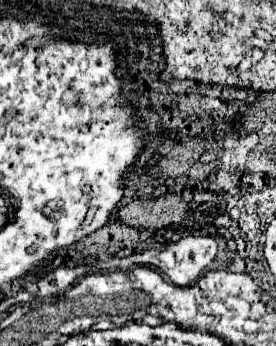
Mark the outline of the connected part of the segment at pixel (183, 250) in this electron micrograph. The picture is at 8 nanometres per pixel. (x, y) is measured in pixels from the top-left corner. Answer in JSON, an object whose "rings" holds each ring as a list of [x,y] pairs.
{"rings":[[[190,236],[172,244],[172,252],[176,256],[176,266],[166,268],[166,274],[176,286],[188,286],[196,282],[202,276],[202,272],[214,262],[218,246],[210,236]]]}

